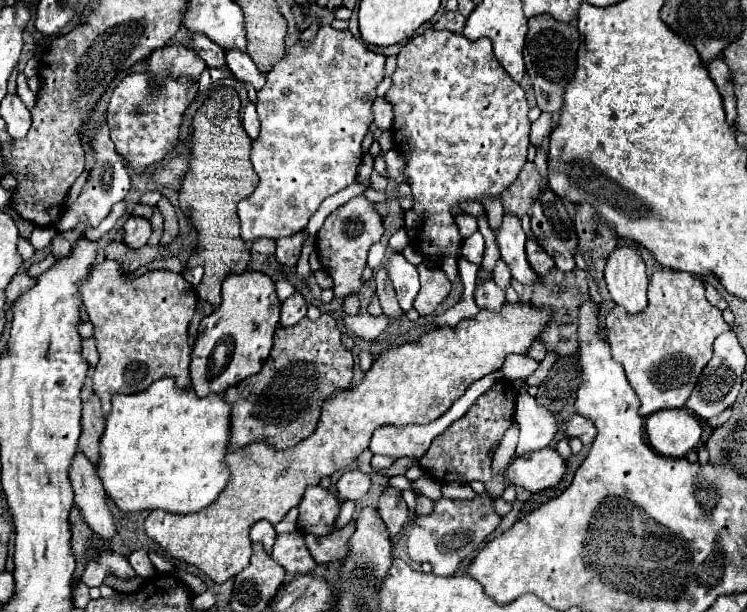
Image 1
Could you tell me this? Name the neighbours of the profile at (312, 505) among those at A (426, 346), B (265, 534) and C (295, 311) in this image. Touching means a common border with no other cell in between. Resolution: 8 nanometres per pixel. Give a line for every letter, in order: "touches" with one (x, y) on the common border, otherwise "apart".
A: touches (304, 492)
B: apart
C: apart

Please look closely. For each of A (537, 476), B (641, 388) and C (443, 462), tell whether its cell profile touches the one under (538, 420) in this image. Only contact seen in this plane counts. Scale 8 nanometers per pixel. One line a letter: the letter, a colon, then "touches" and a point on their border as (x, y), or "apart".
A: touches (532, 452)
B: apart
C: touches (514, 406)

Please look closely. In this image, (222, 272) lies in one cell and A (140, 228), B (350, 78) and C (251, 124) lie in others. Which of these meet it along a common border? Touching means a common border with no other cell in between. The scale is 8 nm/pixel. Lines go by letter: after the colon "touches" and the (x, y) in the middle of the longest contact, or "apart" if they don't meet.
A: apart
B: touches (247, 196)
C: touches (245, 131)

